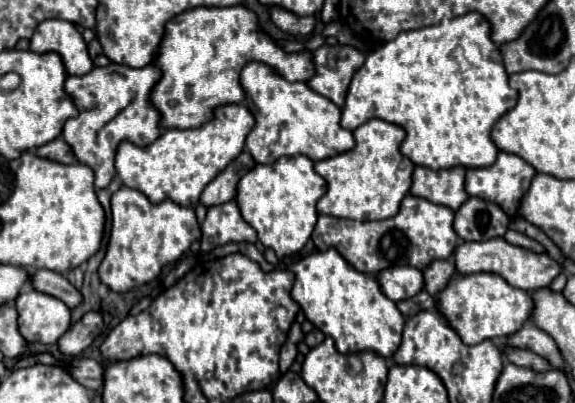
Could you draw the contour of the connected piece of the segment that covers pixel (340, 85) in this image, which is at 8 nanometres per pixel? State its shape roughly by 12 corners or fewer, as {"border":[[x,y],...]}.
{"border":[[353,46],[313,52],[307,84],[341,108],[365,54]]}

